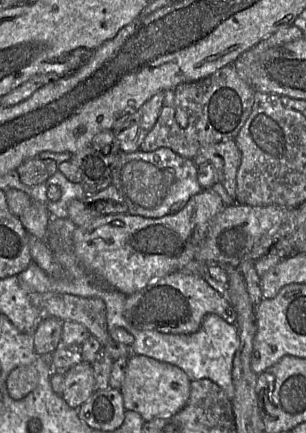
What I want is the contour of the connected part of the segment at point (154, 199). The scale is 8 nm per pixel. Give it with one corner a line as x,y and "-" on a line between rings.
158,148
152,152
119,152
109,178
127,205
128,213
146,218
174,214
192,196
203,190
197,180
197,166
194,162
168,148

